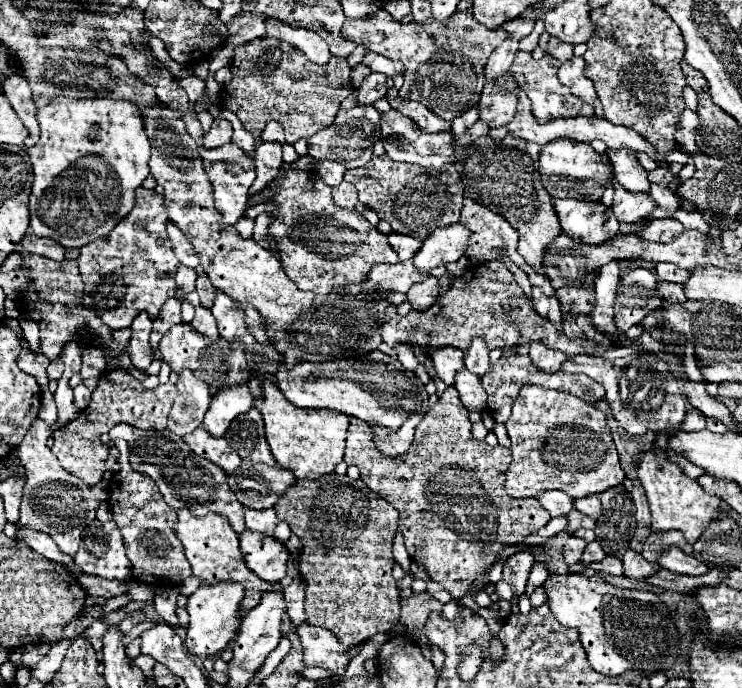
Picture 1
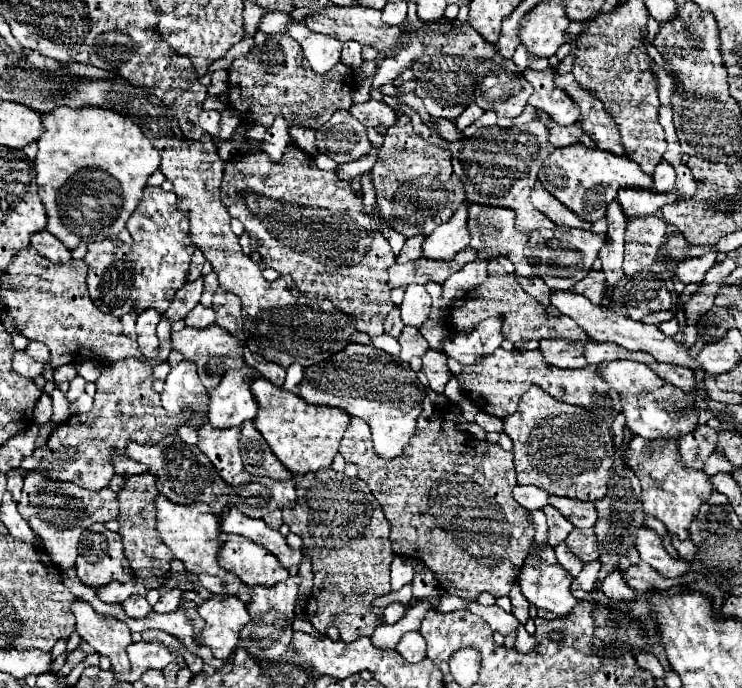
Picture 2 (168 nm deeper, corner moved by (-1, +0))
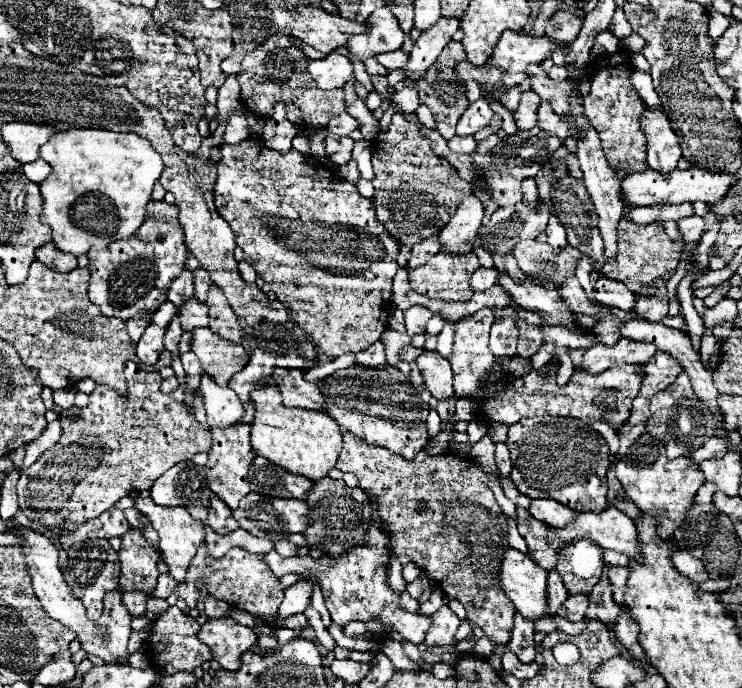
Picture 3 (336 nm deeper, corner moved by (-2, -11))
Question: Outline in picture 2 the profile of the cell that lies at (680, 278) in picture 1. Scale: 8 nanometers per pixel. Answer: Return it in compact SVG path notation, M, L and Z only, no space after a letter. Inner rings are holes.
M706 252L700 258L692 258L692 260L682 260L674 266L674 276L682 282L682 284L698 284L702 282L702 276L706 270L710 270L716 264L716 254L714 252Z

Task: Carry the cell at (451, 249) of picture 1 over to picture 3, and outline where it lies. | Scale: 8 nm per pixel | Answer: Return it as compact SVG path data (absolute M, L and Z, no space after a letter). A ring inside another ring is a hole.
M469 195L459 201L455 215L441 229L441 247L447 247L455 253L471 251L473 241L477 237L477 229L481 227L483 211L483 203L475 195Z

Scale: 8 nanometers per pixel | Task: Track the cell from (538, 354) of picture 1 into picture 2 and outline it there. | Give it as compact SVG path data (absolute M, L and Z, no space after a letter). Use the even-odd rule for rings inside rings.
M542 340L540 348L542 356L550 366L558 368L582 368L586 366L586 358L582 356L582 344L568 346L562 340Z

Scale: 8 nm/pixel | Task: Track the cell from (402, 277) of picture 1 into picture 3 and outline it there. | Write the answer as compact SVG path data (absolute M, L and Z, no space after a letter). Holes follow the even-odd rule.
M441 250L427 261L427 267L417 267L409 275L411 289L429 297L429 299L441 299L441 301L469 301L473 297L473 289L469 285L471 275L479 269L479 259L474 252L465 254L453 254L447 250Z

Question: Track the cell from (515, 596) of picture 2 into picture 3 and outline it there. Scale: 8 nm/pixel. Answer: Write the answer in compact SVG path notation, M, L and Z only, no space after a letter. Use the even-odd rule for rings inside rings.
M515 615L515 627L511 635L509 649L523 661L533 663L535 661L535 641L533 641L533 619L523 619L523 615Z

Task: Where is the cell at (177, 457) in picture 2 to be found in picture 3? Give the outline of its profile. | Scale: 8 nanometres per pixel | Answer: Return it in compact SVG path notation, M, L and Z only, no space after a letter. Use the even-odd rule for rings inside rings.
M183 461L155 479L151 499L163 507L187 507L193 519L205 521L209 513L211 489L207 487L203 467Z

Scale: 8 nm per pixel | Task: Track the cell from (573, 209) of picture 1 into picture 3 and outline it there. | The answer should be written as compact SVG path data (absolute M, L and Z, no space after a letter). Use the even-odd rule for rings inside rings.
M531 177L523 179L521 191L523 191L523 203L531 203L531 205L537 203L537 185L535 185L535 179L531 179Z

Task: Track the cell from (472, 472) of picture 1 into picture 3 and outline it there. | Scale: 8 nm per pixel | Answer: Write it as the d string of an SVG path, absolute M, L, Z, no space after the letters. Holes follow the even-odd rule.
M353 433L343 435L343 449L337 459L337 469L351 471L359 479L363 491L371 491L377 499L379 517L387 523L395 539L395 557L401 565L415 563L423 569L449 599L457 599L467 609L467 619L479 625L485 635L499 645L509 643L515 607L511 599L499 591L499 559L503 557L503 547L507 543L507 517L497 505L491 489L487 487L487 475L471 459L461 459L451 453L431 457L425 451L415 461L407 461L385 447L369 445ZM419 503L425 503L425 511L419 511Z

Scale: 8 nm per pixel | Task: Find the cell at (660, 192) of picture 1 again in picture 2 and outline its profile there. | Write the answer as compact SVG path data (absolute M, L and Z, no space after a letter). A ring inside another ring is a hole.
M662 160L652 174L652 180L654 180L654 190L656 192L672 192L674 182L676 182L676 172L668 162Z

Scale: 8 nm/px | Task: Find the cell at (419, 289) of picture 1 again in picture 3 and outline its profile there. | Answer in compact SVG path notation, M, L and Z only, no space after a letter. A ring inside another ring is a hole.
M411 307L405 311L405 325L407 325L407 333L409 337L417 335L417 333L423 333L425 331L425 325L427 321L431 319L431 311L427 307Z

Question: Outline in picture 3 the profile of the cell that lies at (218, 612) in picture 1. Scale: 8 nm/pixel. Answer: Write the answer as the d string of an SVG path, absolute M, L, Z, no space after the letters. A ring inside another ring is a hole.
M231 617L209 619L197 637L211 649L213 659L227 671L237 671L241 667L241 655L257 643L257 633L251 627L239 625Z

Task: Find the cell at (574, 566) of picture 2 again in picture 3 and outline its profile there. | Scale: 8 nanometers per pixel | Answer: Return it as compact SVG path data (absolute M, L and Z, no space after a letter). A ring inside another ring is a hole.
M555 569L549 571L549 575L547 575L547 611L549 611L549 615L555 615L567 597L569 595L563 587L563 581L559 579L559 573Z

